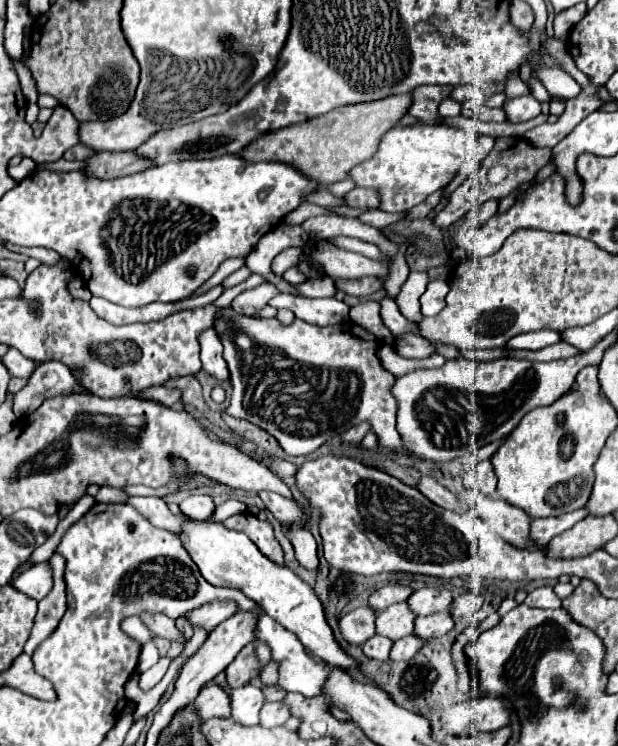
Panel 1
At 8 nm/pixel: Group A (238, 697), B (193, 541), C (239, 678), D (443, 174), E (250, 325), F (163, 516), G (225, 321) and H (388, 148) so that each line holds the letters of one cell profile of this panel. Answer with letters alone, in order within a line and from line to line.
A
B
C
D H
E G
F

